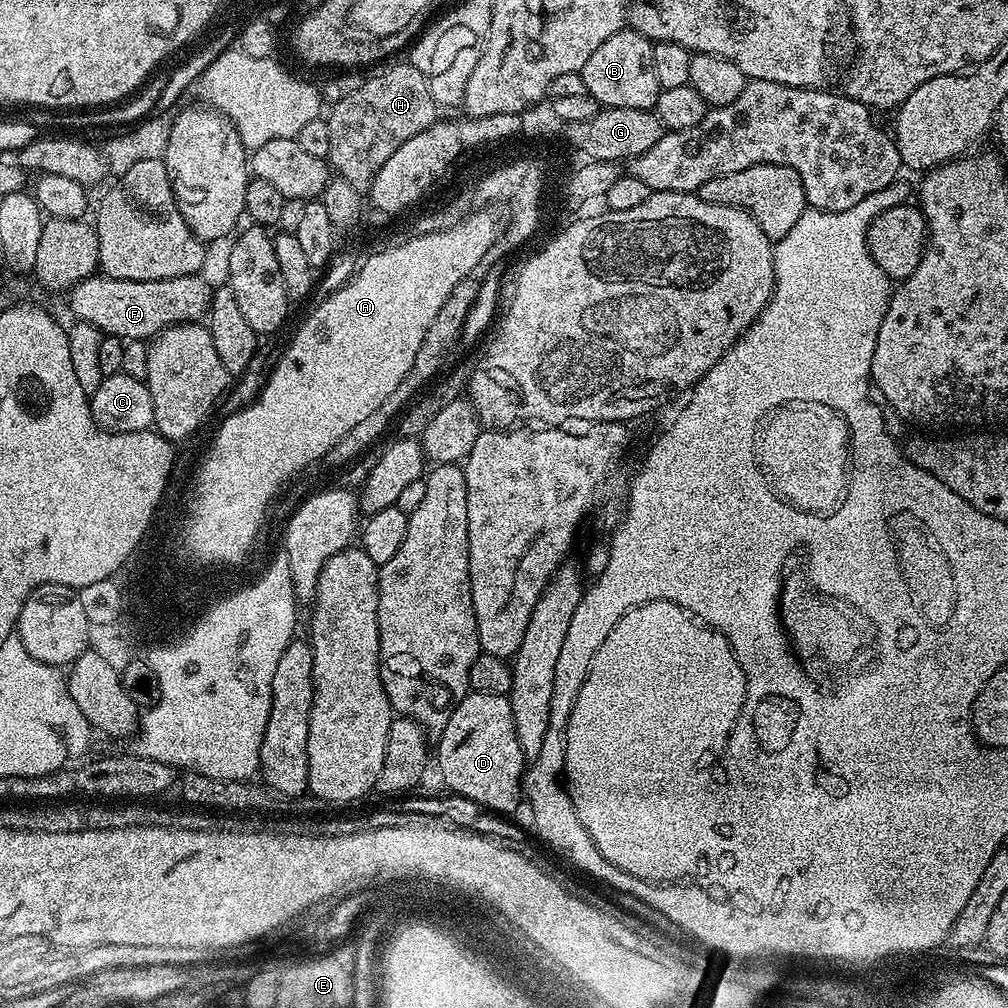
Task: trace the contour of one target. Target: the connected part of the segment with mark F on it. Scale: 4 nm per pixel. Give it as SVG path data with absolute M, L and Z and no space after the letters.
M103 274L87 276L81 284L75 284L70 290L72 296L68 304L76 315L77 321L93 324L98 331L105 336L117 336L119 340L142 340L151 341L164 328L175 324L190 324L200 322L208 315L208 308L212 305L212 293L214 288L203 280L202 276L179 276L178 278L162 278L150 282L134 282L133 280L119 280Z

